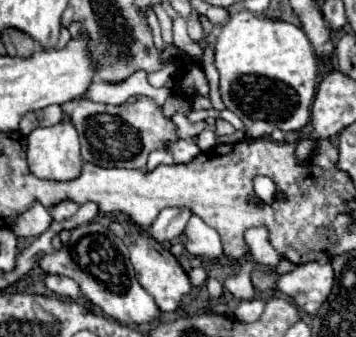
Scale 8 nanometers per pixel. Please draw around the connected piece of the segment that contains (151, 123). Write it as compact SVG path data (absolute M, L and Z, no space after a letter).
M138 96L134 104L124 106L108 106L80 98L66 102L62 110L72 118L78 130L84 162L100 168L144 168L150 152L164 150L164 142L174 142L178 138L172 118L164 116L162 106L148 96Z

